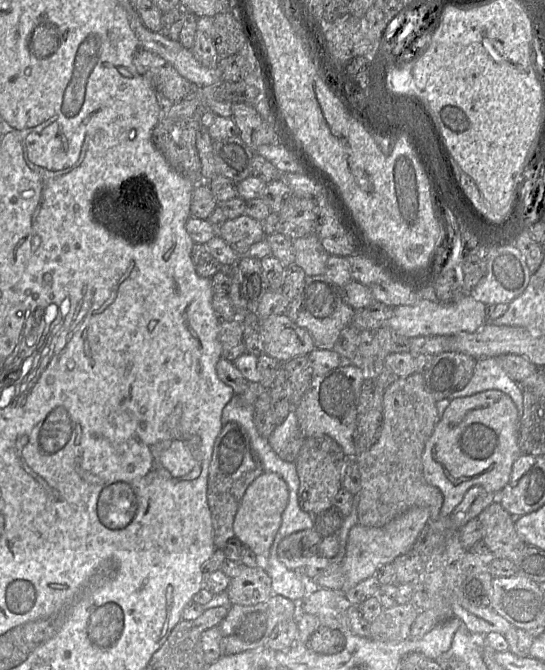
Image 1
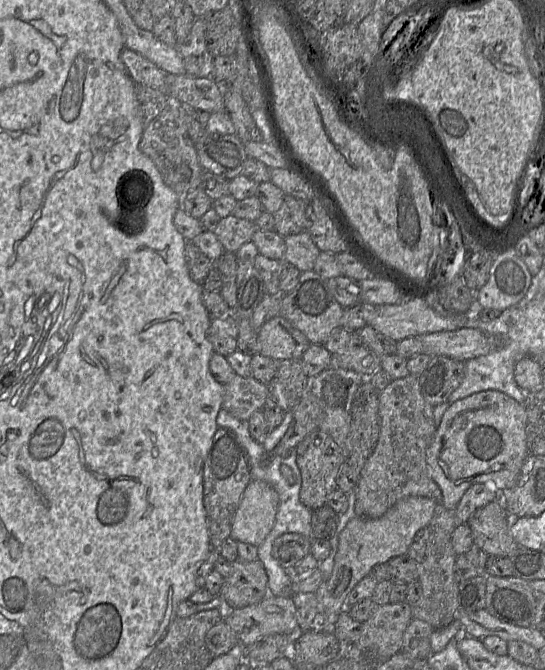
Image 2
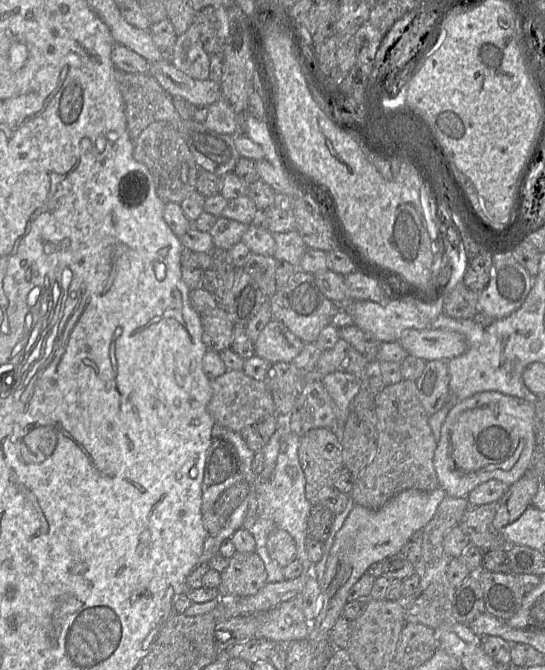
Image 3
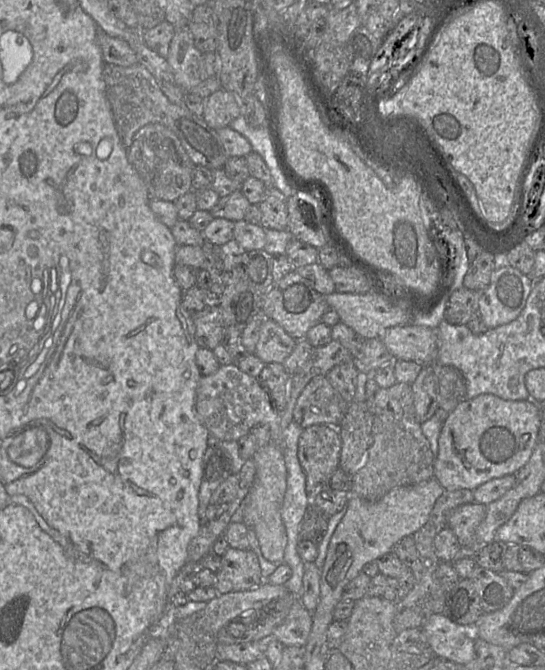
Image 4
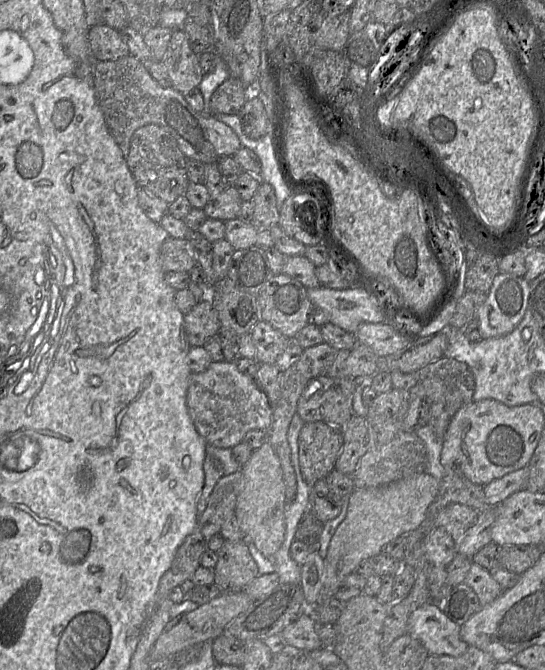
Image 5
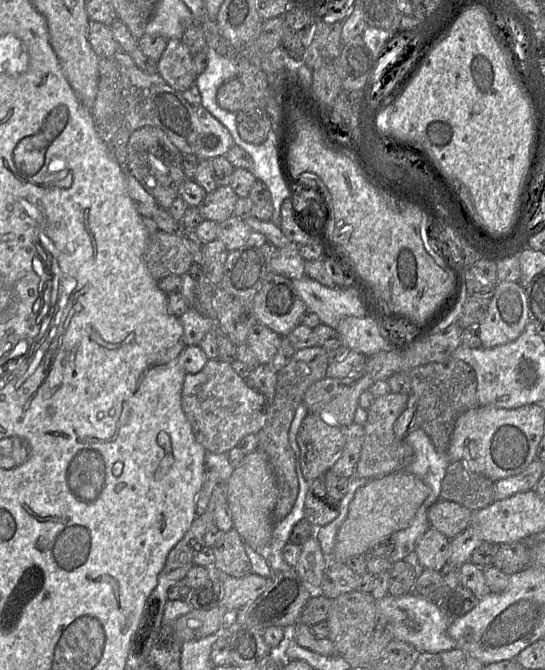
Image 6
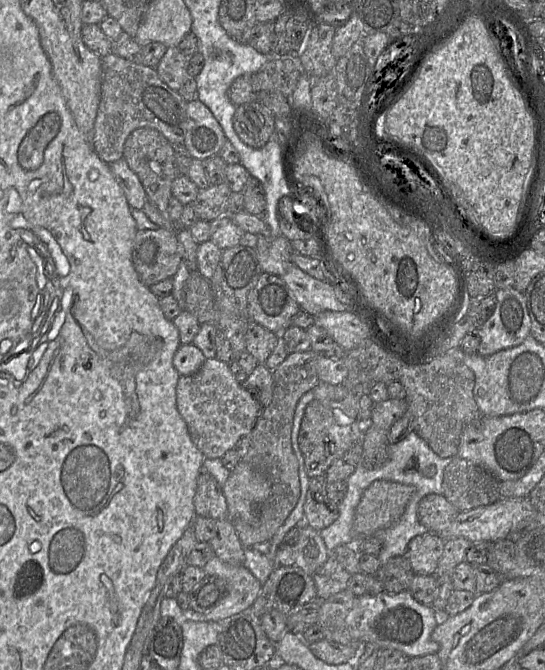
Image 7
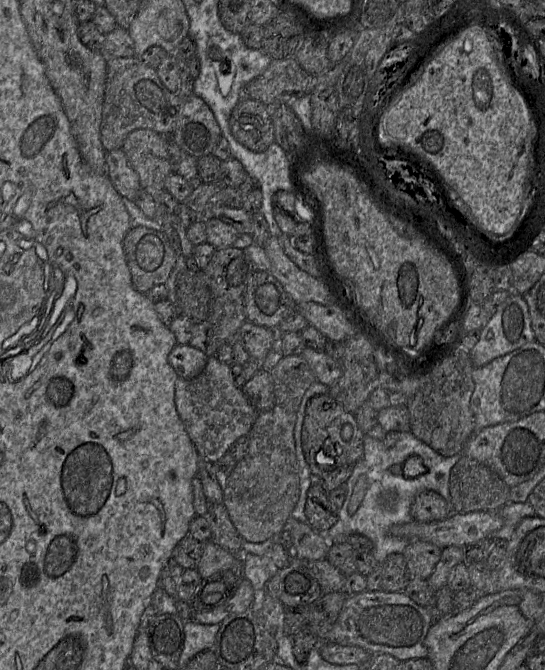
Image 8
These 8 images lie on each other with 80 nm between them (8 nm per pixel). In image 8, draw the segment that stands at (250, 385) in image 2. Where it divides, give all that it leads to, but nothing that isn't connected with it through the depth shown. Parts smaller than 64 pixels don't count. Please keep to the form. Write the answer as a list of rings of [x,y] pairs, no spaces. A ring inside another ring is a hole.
[[[216,356],[208,357],[204,370],[195,378],[178,378],[175,383],[175,406],[185,430],[202,460],[217,462],[240,437],[248,436],[258,412],[243,390],[236,386],[231,366],[220,362]]]

